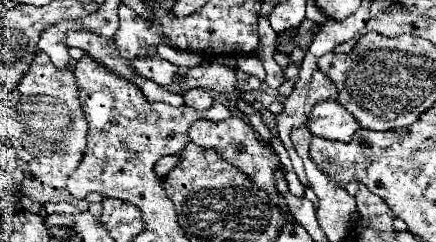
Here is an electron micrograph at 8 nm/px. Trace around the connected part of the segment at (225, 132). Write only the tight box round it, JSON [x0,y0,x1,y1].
[188,116,286,210]

